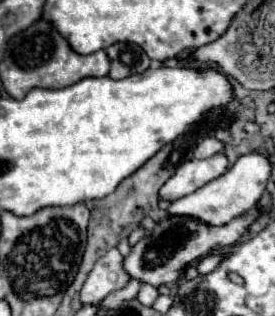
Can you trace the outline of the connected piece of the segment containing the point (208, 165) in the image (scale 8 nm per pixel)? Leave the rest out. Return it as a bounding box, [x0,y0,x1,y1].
[159,155,229,203]

